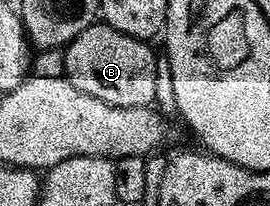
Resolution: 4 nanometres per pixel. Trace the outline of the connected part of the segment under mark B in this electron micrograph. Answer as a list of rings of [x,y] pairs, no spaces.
[[[105,23],[84,27],[76,39],[65,46],[64,76],[84,95],[96,95],[116,107],[150,107],[158,93],[158,61],[140,37],[129,37]]]

